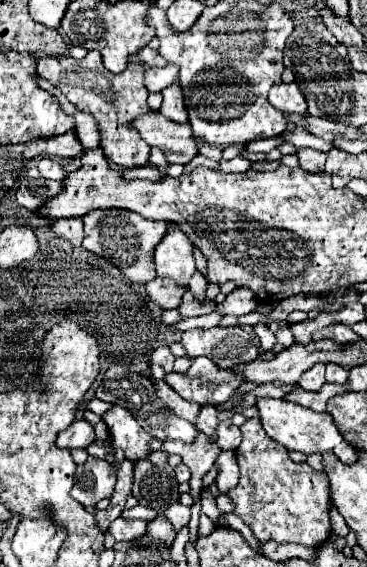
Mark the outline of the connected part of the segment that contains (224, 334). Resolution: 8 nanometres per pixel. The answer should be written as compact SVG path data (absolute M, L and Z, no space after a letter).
M216 326L210 330L188 330L182 334L182 348L188 358L206 356L218 368L232 368L238 362L256 360L258 348L240 326Z

